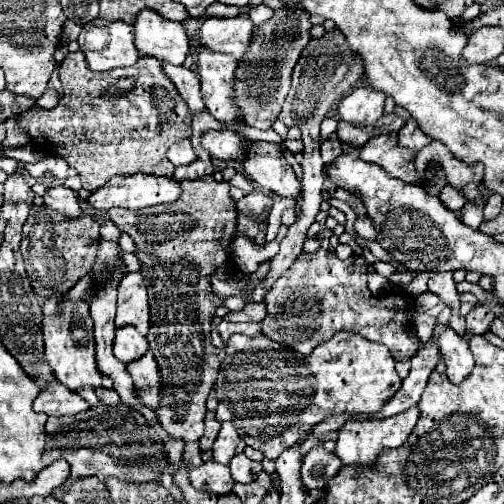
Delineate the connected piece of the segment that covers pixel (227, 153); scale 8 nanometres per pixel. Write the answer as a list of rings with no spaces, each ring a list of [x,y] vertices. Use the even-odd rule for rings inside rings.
[[[209,129],[203,133],[203,149],[207,149],[215,159],[243,159],[245,157],[245,145],[243,139],[235,131],[215,131]]]

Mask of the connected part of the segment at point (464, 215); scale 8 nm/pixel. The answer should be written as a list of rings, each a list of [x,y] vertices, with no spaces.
[[[485,201],[481,203],[465,203],[465,209],[461,209],[461,221],[465,221],[469,227],[479,227],[481,221],[483,221],[483,205]]]

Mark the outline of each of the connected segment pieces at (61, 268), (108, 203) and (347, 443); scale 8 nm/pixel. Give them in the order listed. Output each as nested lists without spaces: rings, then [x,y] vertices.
[[[33,205],[23,225],[23,239],[19,247],[33,291],[49,299],[63,295],[67,289],[71,289],[75,281],[79,281],[79,277],[91,271],[97,257],[99,241],[101,241],[99,223],[93,221],[89,215],[65,219],[63,215],[55,213],[45,205],[41,207]]]
[[[135,173],[127,177],[113,177],[103,189],[95,189],[87,203],[95,209],[143,209],[159,203],[171,203],[181,195],[181,187],[173,177],[157,177]]]
[[[413,407],[413,409],[407,409],[407,413],[399,413],[385,421],[347,421],[339,431],[335,455],[341,459],[343,465],[373,467],[385,449],[401,447],[407,441],[409,433],[417,423],[417,417],[419,417],[419,409]]]

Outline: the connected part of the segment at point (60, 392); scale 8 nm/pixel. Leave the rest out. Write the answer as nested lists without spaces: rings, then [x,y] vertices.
[[[53,379],[51,383],[47,383],[37,399],[33,401],[33,409],[37,413],[45,413],[45,415],[75,415],[81,413],[85,409],[89,409],[89,405],[71,389],[67,389],[61,381]]]

